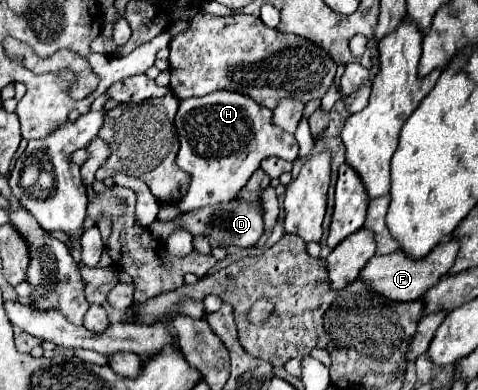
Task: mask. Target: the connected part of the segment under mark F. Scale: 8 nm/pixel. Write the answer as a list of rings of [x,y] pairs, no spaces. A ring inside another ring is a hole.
[[[444,241],[436,245],[424,259],[418,259],[418,261],[408,259],[402,251],[396,251],[394,255],[384,255],[384,257],[376,255],[360,271],[360,279],[370,291],[390,301],[416,301],[424,295],[426,289],[434,287],[440,281],[440,277],[444,277],[450,271],[450,263],[454,263],[456,253],[458,253],[458,243]]]

